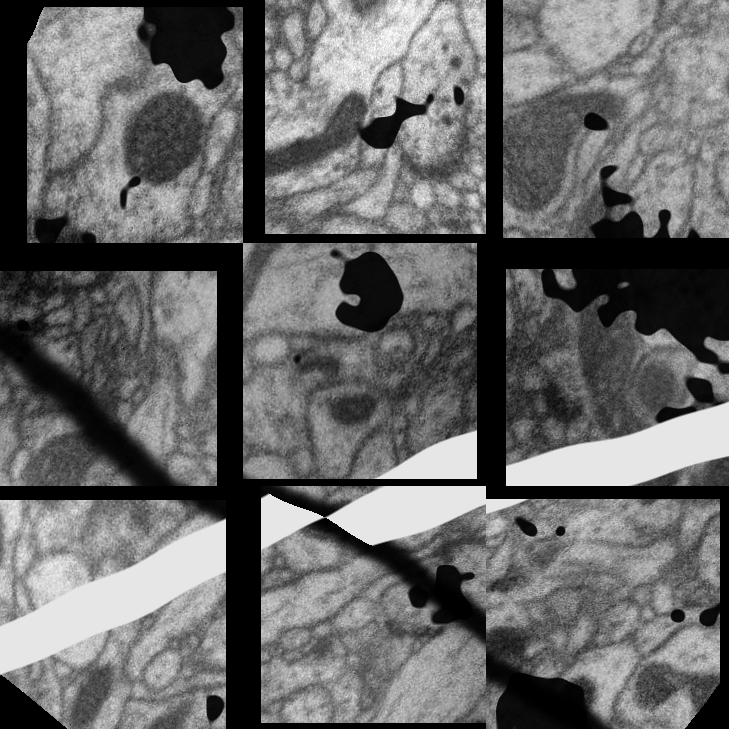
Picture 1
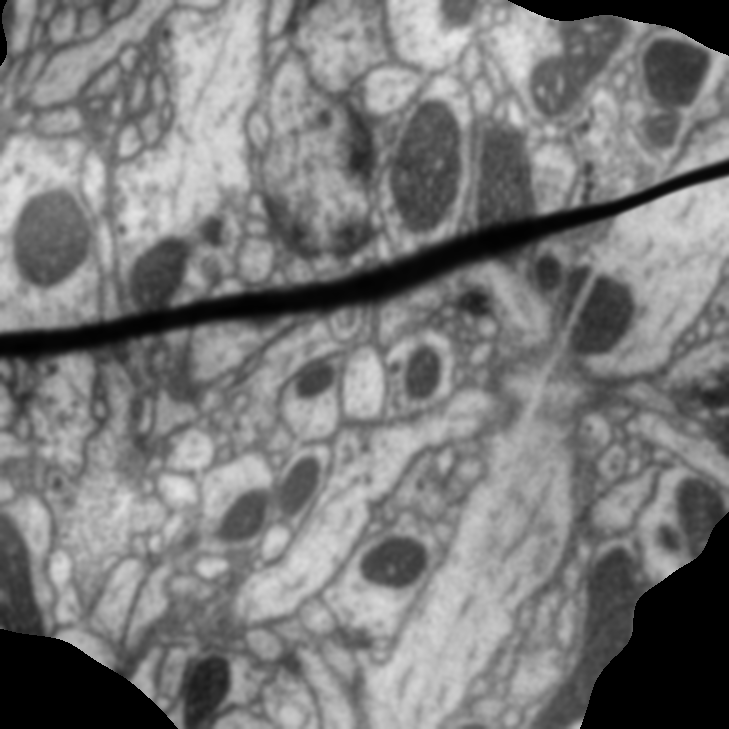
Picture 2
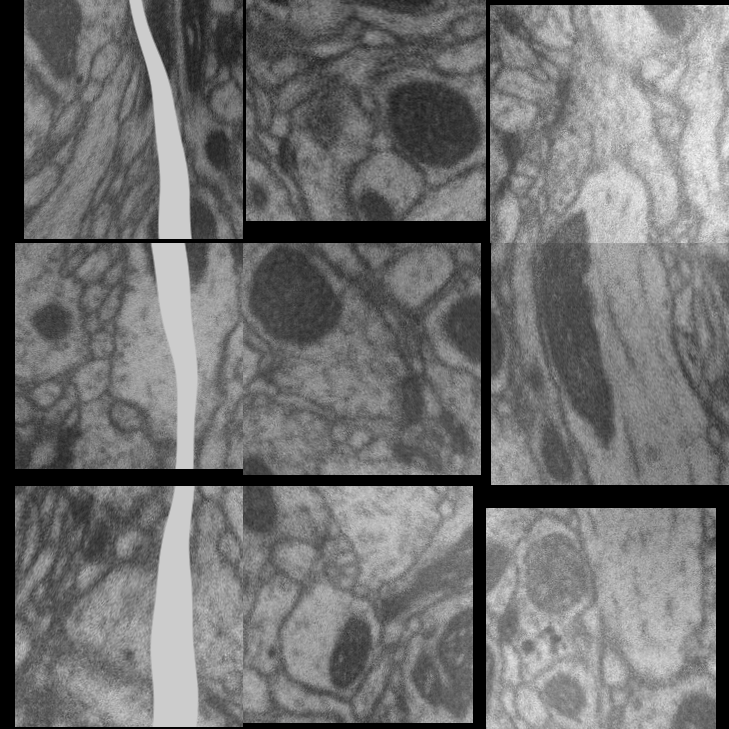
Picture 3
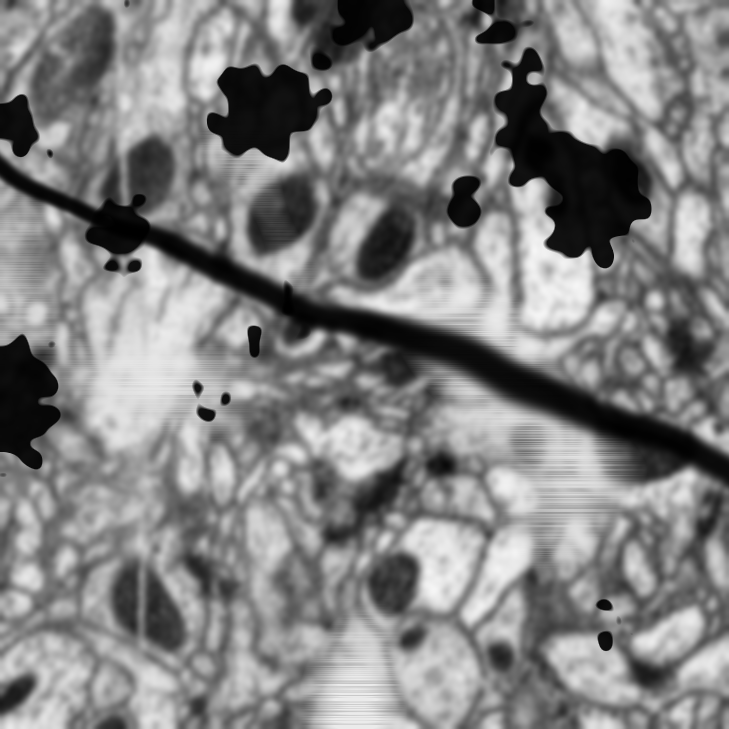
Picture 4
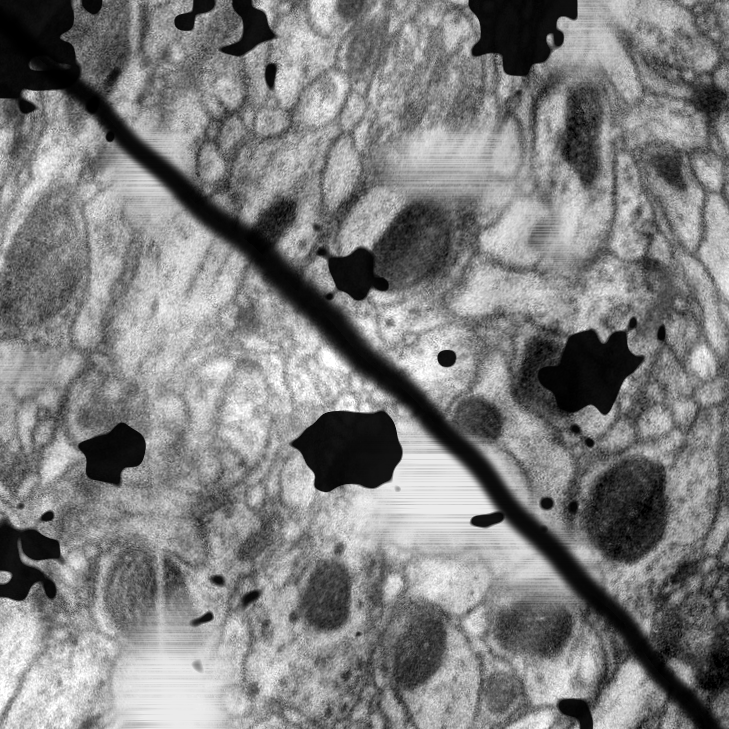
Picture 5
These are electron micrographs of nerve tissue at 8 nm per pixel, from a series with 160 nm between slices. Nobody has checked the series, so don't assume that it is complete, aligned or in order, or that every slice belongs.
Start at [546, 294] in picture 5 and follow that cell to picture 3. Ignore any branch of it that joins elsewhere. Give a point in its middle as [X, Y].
[464, 205]

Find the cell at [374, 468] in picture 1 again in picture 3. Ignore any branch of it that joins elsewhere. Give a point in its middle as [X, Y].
[412, 277]

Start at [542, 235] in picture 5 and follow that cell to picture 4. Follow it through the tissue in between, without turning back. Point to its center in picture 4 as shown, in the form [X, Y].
[493, 240]

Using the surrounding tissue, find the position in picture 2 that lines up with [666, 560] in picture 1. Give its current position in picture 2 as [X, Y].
[625, 411]

